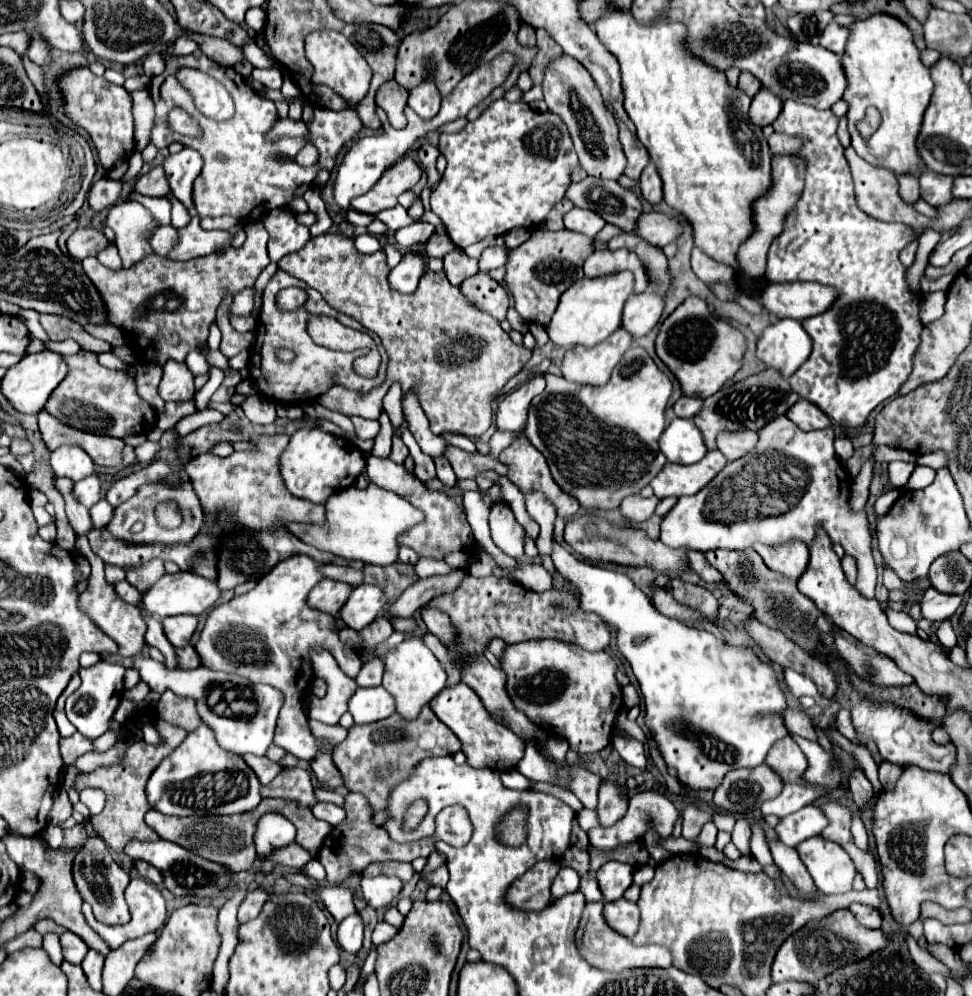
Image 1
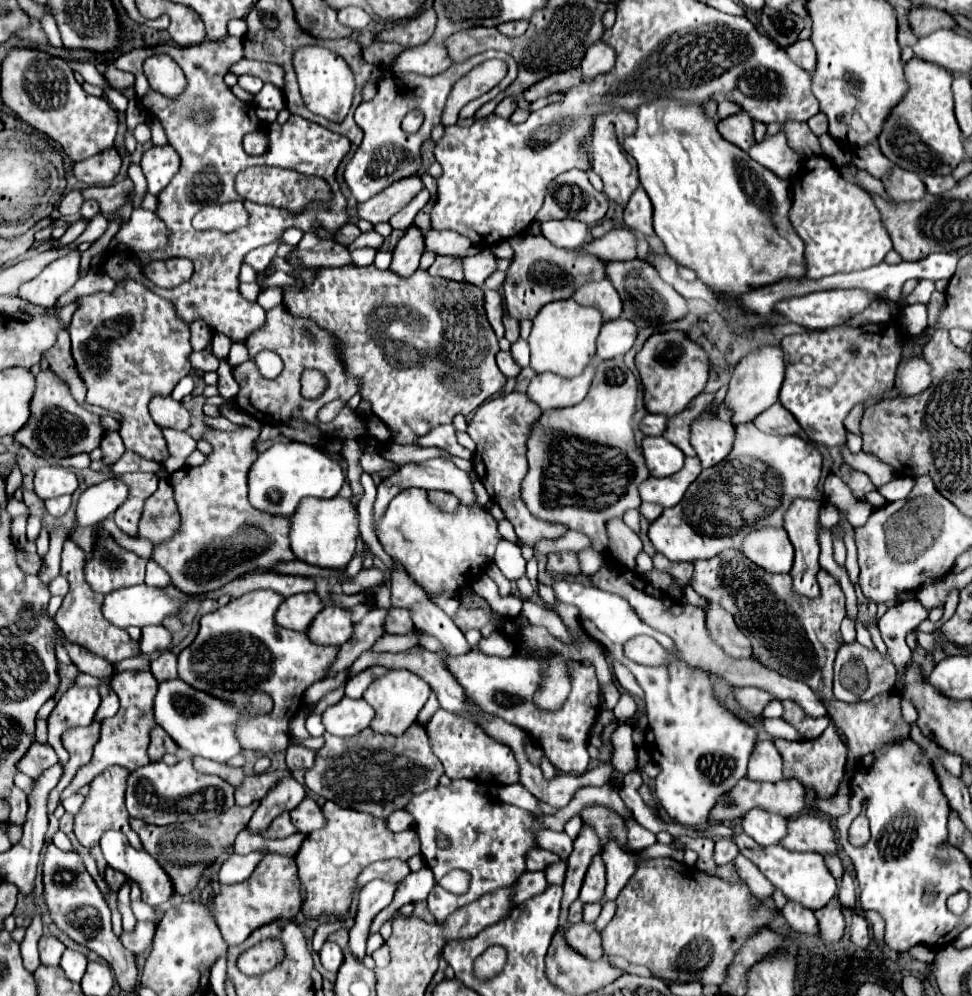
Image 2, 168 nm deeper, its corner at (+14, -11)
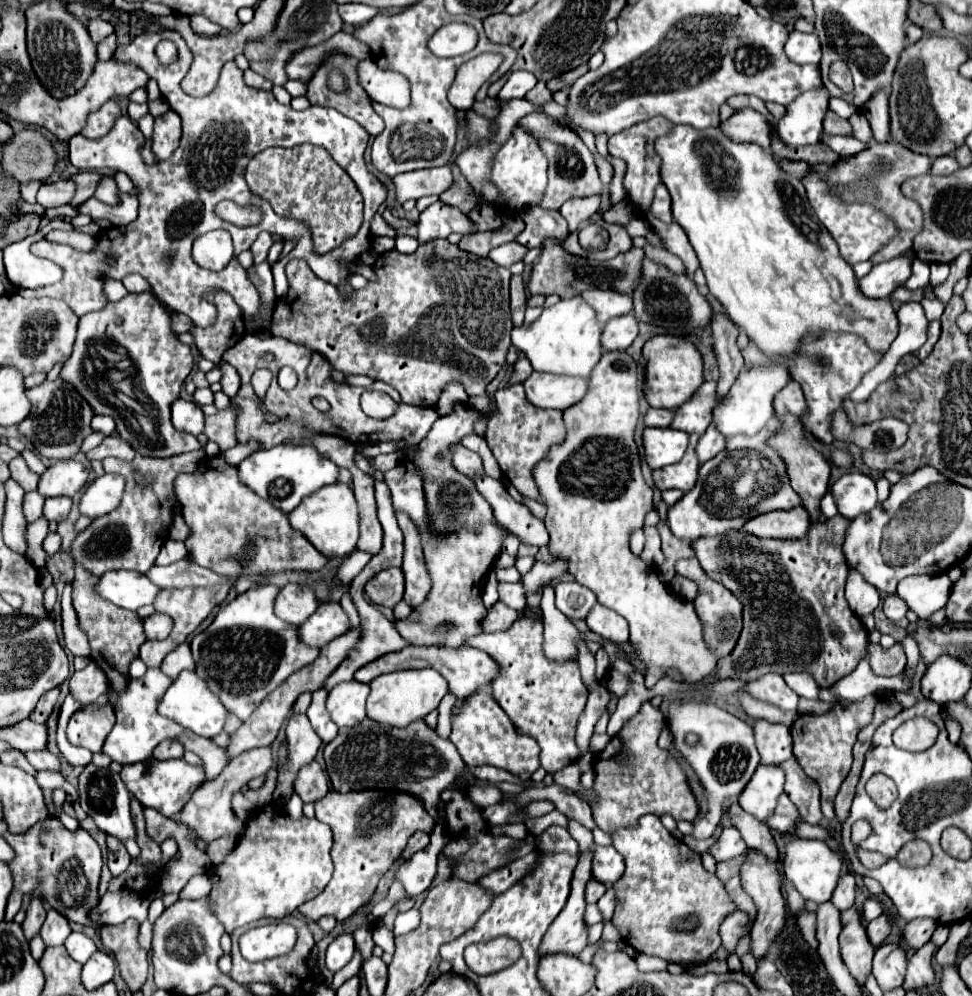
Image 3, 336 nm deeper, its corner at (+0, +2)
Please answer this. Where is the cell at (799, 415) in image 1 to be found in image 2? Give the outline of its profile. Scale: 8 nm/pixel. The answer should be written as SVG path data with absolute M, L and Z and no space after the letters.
M775 402L771 408L767 408L765 412L761 412L753 424L767 432L767 434L777 434L777 436L785 436L785 434L797 434L799 432L799 424L797 420L781 406L781 402Z

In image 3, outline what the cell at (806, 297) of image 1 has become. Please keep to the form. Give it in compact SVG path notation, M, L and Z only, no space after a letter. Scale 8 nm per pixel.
M895 257L891 261L877 263L865 277L857 279L857 287L869 299L889 299L889 295L909 279L909 275L911 261Z

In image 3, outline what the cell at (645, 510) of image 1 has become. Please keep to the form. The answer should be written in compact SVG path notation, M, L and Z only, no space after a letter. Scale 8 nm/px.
M635 529L631 535L631 551L635 555L641 555L643 545L645 545L645 533L643 533L643 529Z

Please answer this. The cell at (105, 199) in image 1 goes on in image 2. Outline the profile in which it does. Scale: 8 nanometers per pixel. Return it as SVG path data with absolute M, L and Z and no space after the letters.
M71 190L71 192L67 192L67 194L61 198L57 210L59 210L61 218L65 218L65 216L75 216L75 214L79 214L81 204L83 204L81 192L79 192L79 190Z

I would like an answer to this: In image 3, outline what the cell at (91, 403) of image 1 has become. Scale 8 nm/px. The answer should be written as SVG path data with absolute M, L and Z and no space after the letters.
M43 381L37 387L27 389L27 397L33 405L31 415L19 425L19 431L35 445L35 449L47 457L47 459L71 459L73 455L79 453L81 441L89 437L93 431L91 419L93 419L93 409L91 405L79 395L79 391L63 381Z

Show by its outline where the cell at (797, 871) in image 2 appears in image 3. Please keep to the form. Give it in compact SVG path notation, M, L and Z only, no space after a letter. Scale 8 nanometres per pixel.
M791 839L787 845L785 845L785 857L783 857L783 869L785 869L785 875L787 879L797 887L797 891L803 895L803 899L811 899L815 903L823 903L823 901L829 901L835 887L837 887L837 881L839 881L839 875L841 875L841 867L843 867L843 861L841 857L831 851L823 841L815 841L815 839Z

